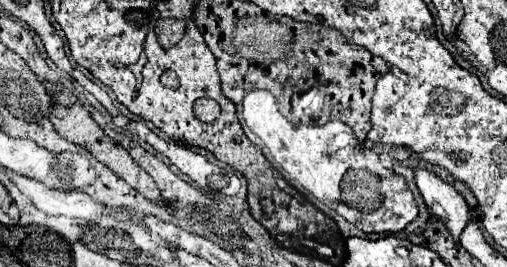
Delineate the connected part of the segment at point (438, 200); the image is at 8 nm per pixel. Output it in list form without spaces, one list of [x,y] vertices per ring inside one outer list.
[[[419,168],[415,170],[415,180],[427,204],[427,210],[447,226],[449,234],[459,244],[459,236],[463,228],[467,226],[467,222],[471,220],[471,214],[469,214],[469,208],[463,196],[451,184],[443,182],[433,172]]]

